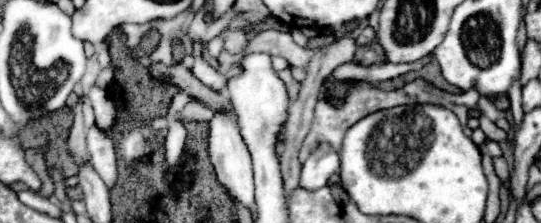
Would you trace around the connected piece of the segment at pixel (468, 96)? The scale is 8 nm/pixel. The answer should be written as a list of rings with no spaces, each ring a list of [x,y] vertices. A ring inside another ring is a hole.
[[[470,89],[470,91],[464,91],[464,93],[460,93],[460,95],[452,95],[452,93],[442,93],[444,97],[448,97],[450,101],[454,101],[454,103],[462,103],[462,105],[468,105],[468,107],[476,107],[476,101],[478,101],[478,97],[480,97],[480,93],[476,91],[476,89]]]

